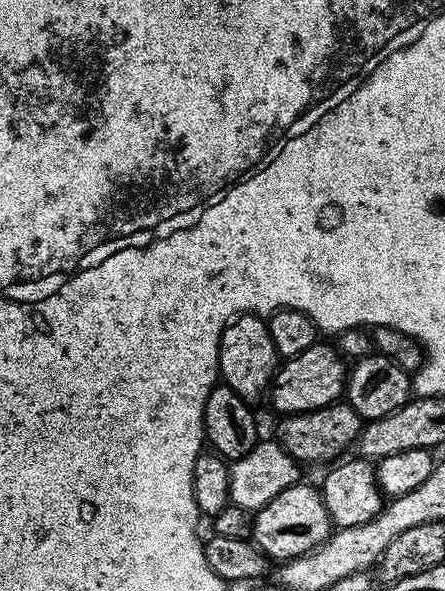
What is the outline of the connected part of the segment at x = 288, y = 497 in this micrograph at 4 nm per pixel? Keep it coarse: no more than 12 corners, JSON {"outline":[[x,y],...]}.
{"outline":[[315,484],[255,510],[251,540],[273,562],[311,553],[334,526]]}

